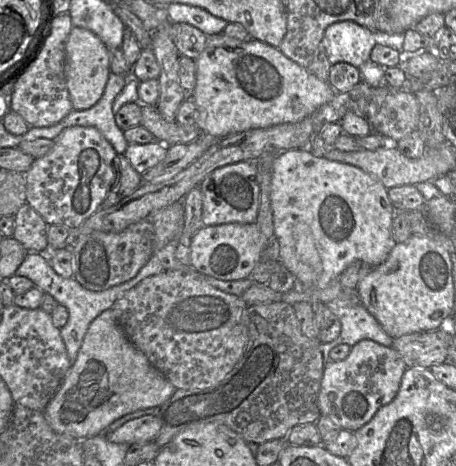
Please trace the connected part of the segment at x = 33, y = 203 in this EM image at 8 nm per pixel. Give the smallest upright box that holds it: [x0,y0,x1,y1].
[24,126,119,229]

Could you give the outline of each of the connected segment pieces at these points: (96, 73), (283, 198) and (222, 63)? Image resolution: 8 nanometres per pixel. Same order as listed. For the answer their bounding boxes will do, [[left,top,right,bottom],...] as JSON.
[[64,26,111,109],[271,149,396,288],[191,33,337,139]]

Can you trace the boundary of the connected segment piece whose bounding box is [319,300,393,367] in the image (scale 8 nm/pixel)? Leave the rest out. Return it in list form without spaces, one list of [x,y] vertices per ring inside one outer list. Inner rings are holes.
[[[335,300],[324,303],[341,323],[340,335],[329,343],[321,343],[324,367],[330,361],[330,351],[341,344],[354,346],[363,339],[373,340],[383,346],[392,347],[393,338],[381,327],[379,322],[358,301]]]

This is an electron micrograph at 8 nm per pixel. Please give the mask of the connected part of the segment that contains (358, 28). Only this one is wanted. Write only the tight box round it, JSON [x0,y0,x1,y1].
[323,21,377,68]

